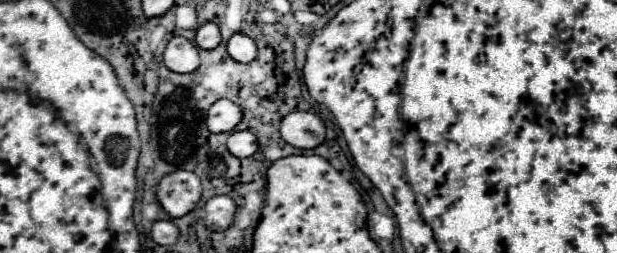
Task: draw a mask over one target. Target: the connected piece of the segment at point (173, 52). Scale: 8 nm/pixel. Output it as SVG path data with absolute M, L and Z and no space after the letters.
M183 36L171 38L171 42L165 48L163 58L165 58L167 68L173 72L179 72L179 74L187 74L187 72L193 72L195 68L199 68L197 46Z

